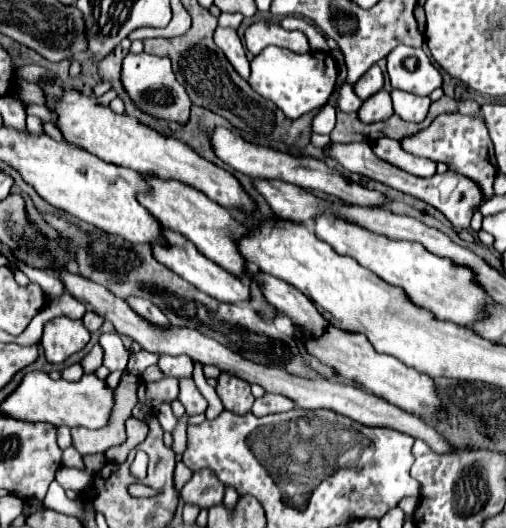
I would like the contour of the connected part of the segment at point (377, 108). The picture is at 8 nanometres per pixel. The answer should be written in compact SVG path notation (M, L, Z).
M379 90L377 94L373 94L369 100L363 102L363 106L359 108L357 116L363 124L375 124L375 122L383 122L393 114L393 106L391 106L391 96L385 90Z

